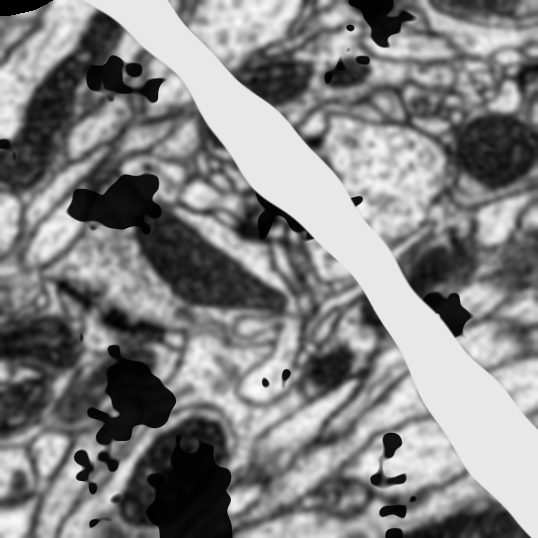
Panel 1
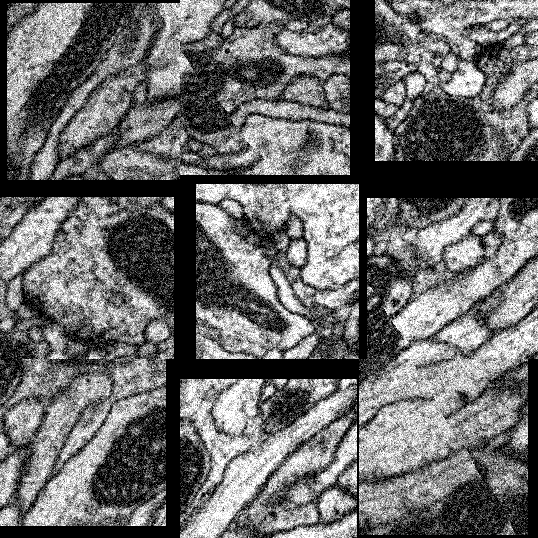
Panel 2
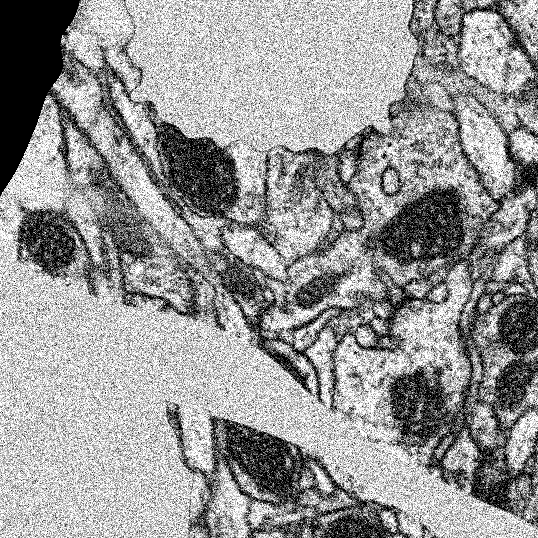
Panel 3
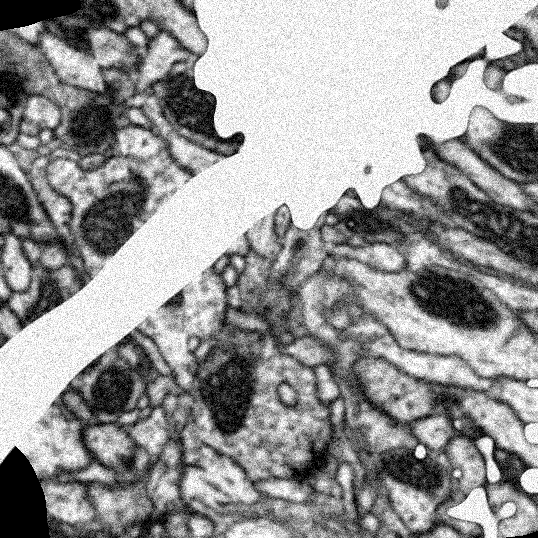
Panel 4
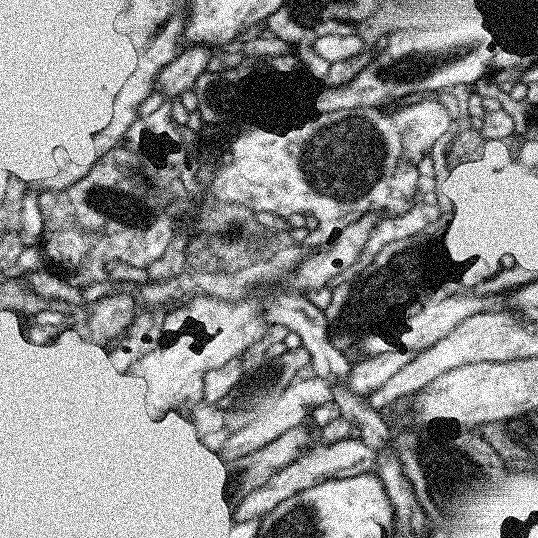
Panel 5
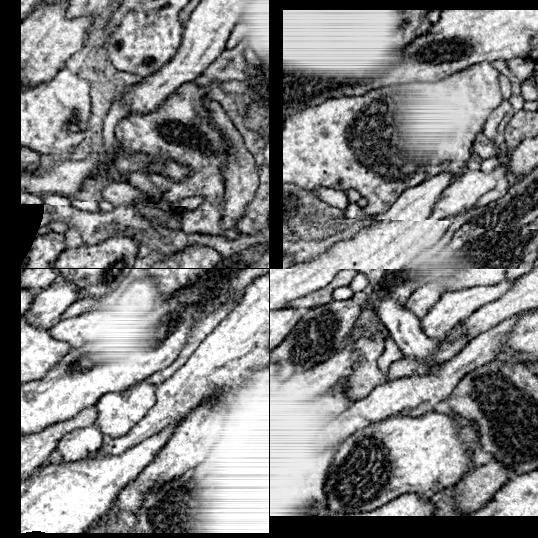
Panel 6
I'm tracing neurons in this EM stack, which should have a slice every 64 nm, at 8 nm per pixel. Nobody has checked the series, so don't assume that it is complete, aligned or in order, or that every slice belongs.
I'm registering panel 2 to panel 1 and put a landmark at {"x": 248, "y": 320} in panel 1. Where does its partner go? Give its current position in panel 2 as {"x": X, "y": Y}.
{"x": 239, "y": 329}

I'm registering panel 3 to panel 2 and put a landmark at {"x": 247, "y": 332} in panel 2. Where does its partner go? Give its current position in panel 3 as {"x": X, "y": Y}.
{"x": 315, "y": 266}

